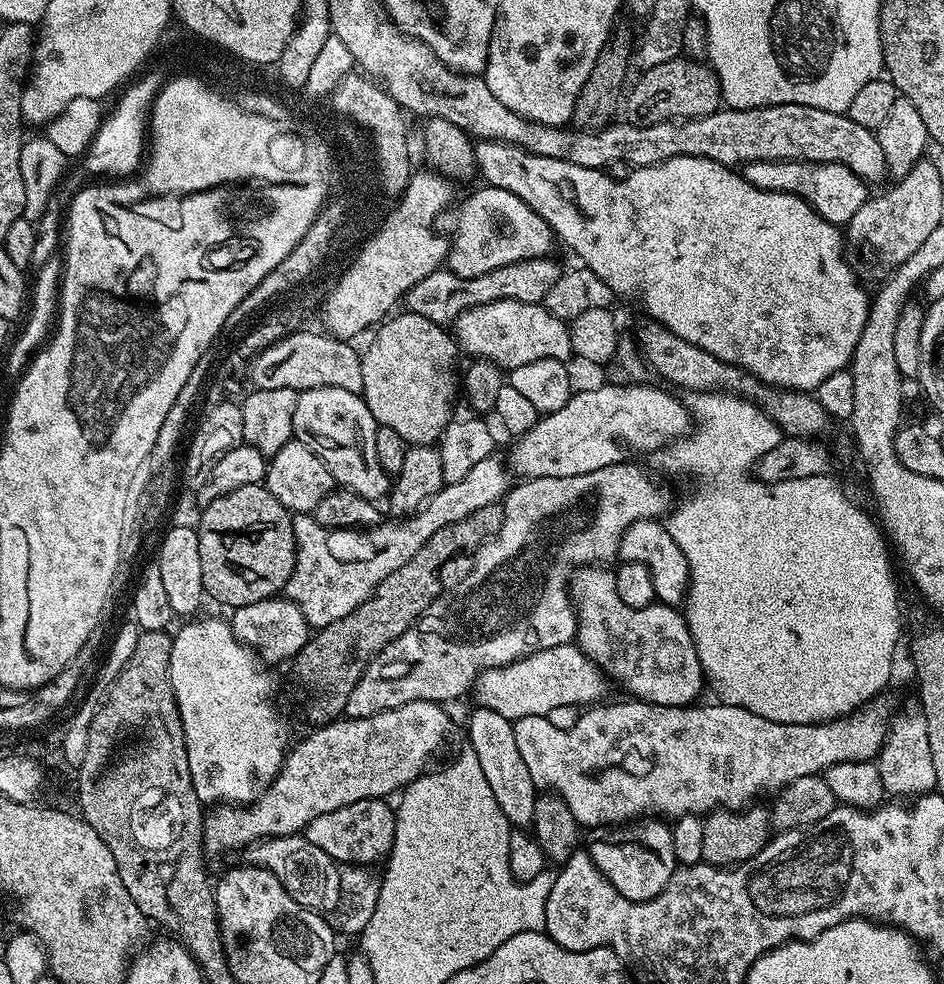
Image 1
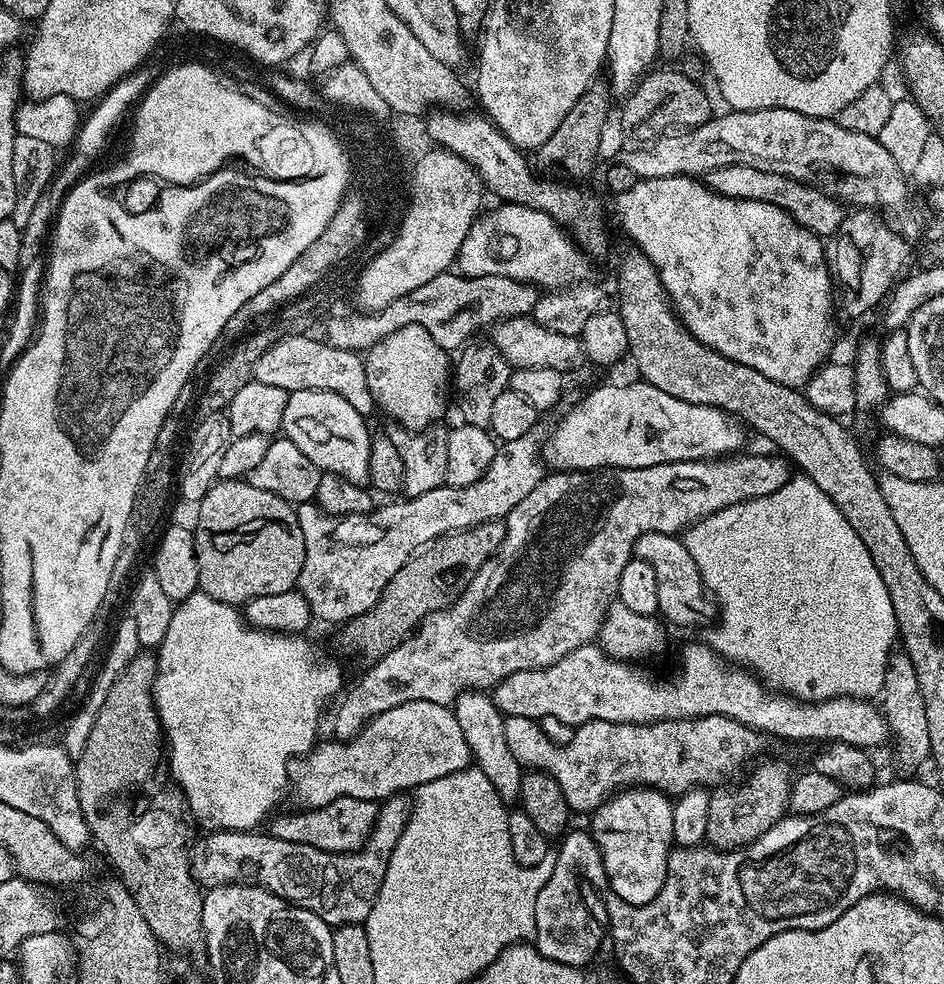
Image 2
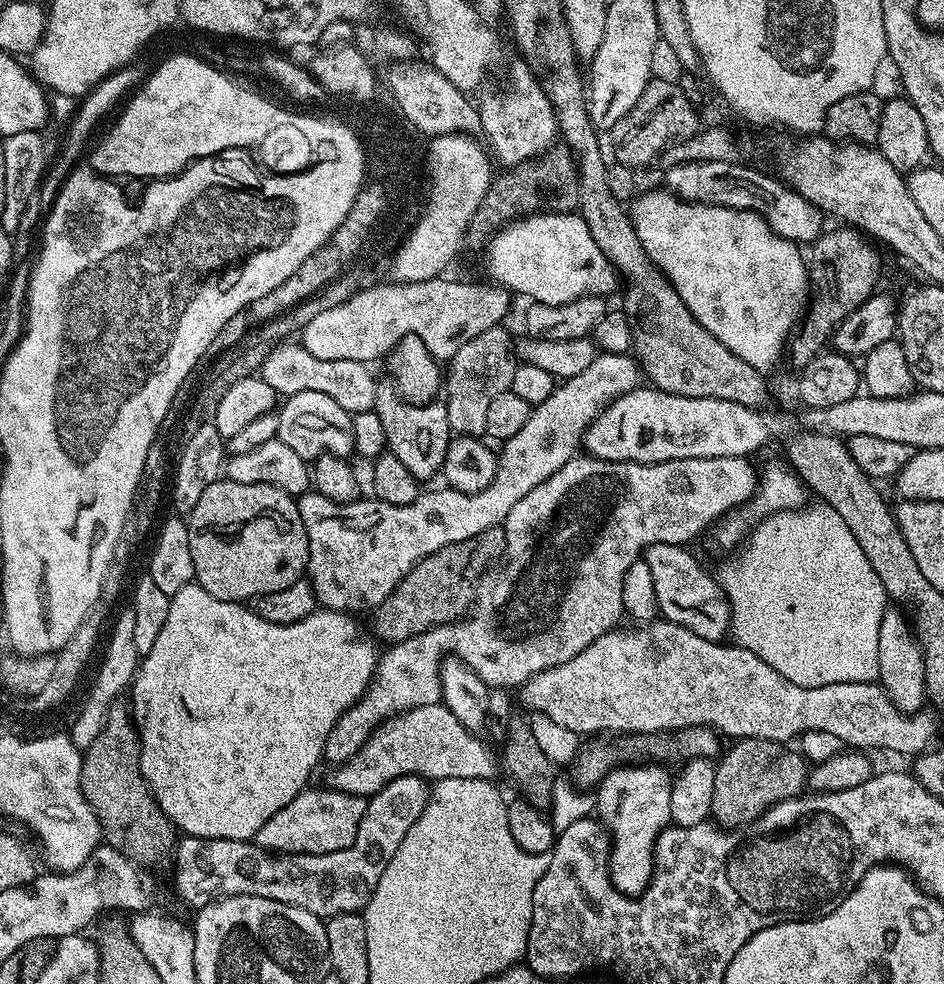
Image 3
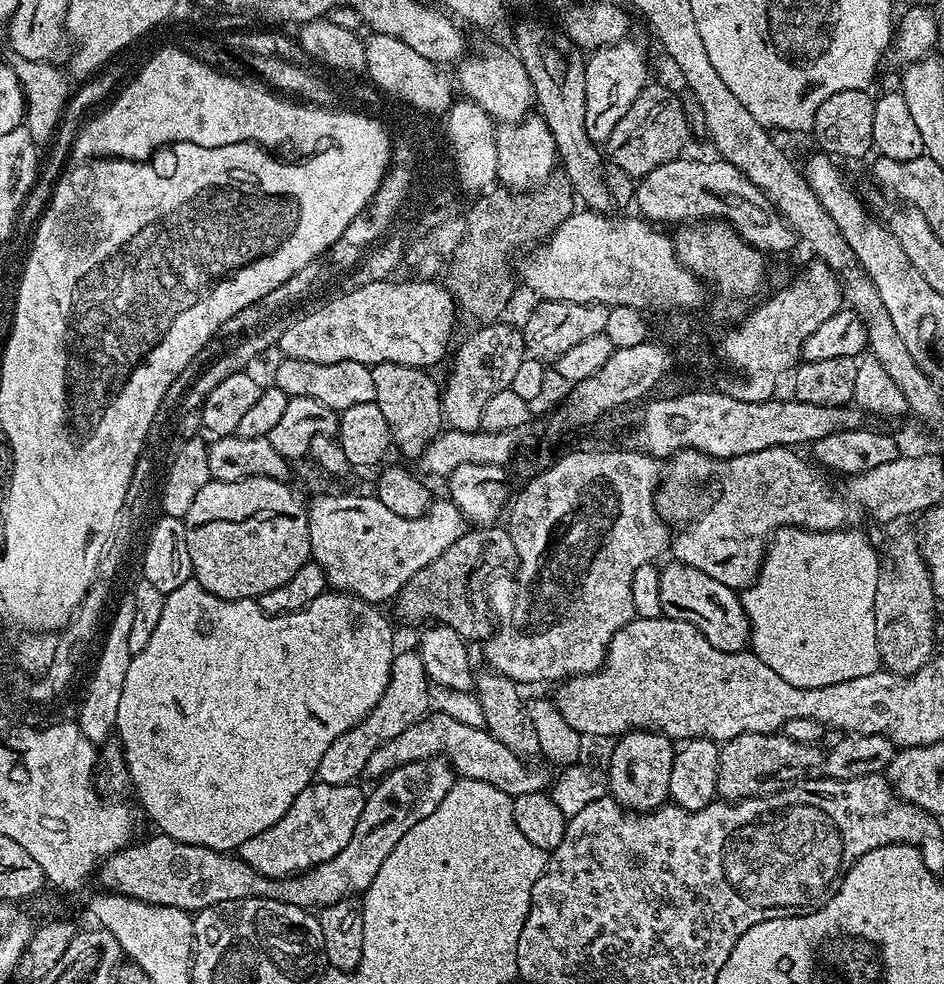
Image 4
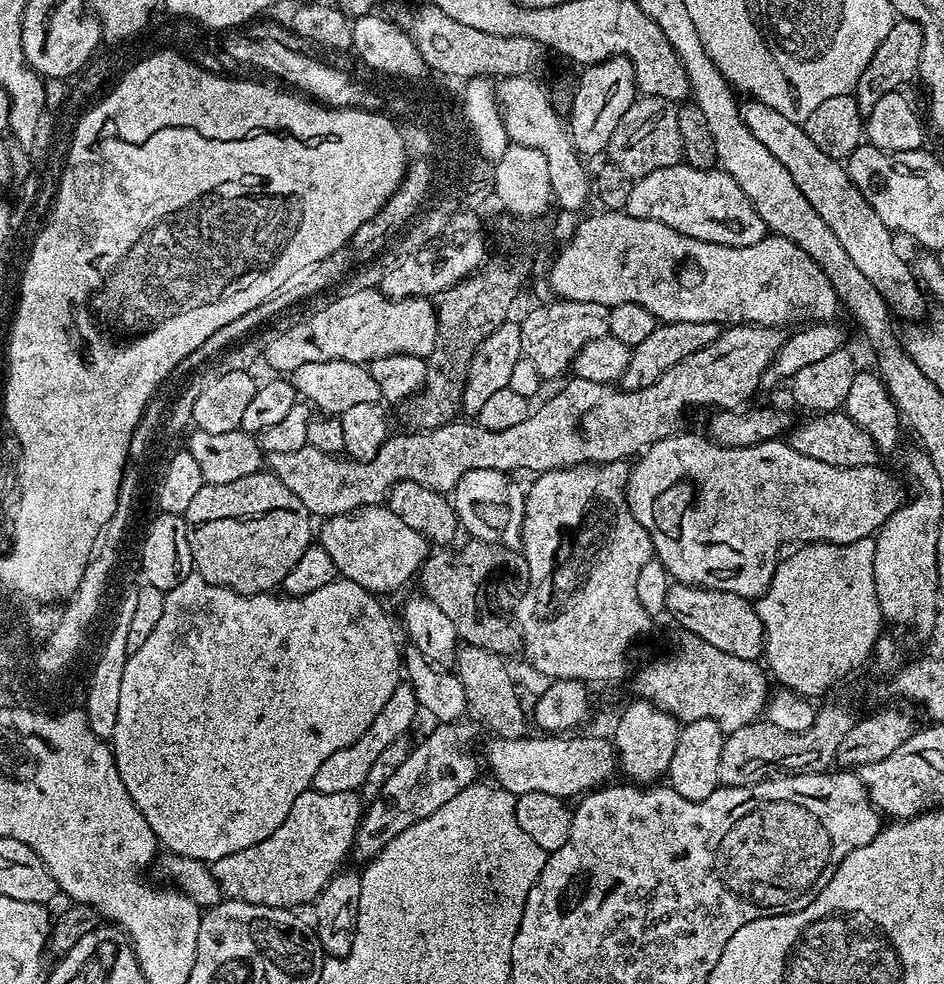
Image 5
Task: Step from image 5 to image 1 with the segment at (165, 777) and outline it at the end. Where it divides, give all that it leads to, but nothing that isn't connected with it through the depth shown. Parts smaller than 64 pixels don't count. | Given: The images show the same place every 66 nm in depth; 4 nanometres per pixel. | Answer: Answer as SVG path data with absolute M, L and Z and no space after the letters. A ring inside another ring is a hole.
M212 616L206 617L205 620L196 619L200 618L192 618L181 623L184 625L177 632L174 632L172 645L170 646L170 670L168 671L170 686L176 699L182 730L184 731L184 746L188 755L190 778L194 782L197 798L205 806L216 806L221 802L228 806L247 806L276 779L276 775L280 773L280 767L284 764L284 757L290 747L288 724L280 717L280 712L276 709L276 680L272 677L273 669L232 633L232 625L227 619L215 620Z

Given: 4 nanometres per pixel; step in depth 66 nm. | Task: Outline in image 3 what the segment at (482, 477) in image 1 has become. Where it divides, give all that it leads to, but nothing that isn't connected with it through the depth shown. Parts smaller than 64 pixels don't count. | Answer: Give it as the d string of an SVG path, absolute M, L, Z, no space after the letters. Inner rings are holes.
M600 352L586 366L586 370L574 374L574 378L559 381L556 389L546 398L546 402L535 405L526 418L526 426L514 434L514 438L503 441L496 462L494 482L486 486L478 494L462 494L447 486L439 486L433 492L421 491L419 498L406 506L394 506L390 502L382 502L375 498L361 498L349 504L339 504L326 498L321 492L309 490L296 500L298 510L302 514L302 522L308 535L308 570L307 579L312 582L316 602L320 608L329 608L335 612L360 614L363 608L374 610L402 582L402 578L420 560L430 554L450 546L454 542L466 542L466 538L474 538L491 528L499 528L505 518L514 510L514 505L521 498L526 498L538 482L546 482L550 474L562 470L566 462L577 455L582 439L590 422L610 402L614 402L622 394L641 387L642 369L632 354L614 354Z

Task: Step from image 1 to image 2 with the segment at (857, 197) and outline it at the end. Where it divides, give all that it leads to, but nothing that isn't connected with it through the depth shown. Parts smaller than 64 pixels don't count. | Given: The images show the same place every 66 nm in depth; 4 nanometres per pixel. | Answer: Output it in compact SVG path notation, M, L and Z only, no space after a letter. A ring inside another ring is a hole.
M735 164L715 168L707 173L706 183L708 187L713 188L715 192L720 192L723 196L778 205L779 208L786 209L801 226L821 238L835 235L837 227L841 225L846 215L845 207L823 189L815 185L802 184L799 180L791 179L789 176L772 174L766 170L754 170L754 166Z

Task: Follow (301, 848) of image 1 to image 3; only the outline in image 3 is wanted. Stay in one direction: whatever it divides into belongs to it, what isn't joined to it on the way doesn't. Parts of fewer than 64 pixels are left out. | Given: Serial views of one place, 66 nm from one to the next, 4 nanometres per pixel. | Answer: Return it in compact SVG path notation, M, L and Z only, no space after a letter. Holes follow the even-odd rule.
M403 776L390 782L382 790L378 790L368 800L366 814L362 814L362 822L358 824L358 834L350 846L342 850L334 850L326 854L298 854L285 856L266 852L254 842L246 840L223 840L222 838L198 838L181 835L175 841L172 856L172 884L176 892L192 907L192 910L204 908L211 900L222 896L257 896L270 898L274 902L282 902L290 906L298 906L310 914L327 918L351 912L363 913L367 908L386 866L390 866L390 858L402 846L402 838L406 838L406 830L414 826L414 822L426 810L430 795L429 781L421 776Z

